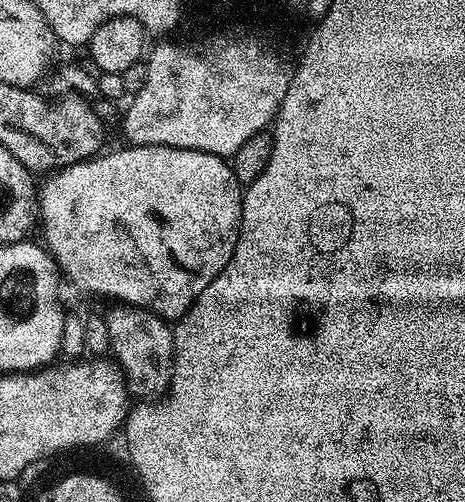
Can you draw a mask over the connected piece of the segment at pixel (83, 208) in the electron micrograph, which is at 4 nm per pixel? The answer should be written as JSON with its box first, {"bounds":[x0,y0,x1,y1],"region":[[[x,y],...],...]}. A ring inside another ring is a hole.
{"bounds":[38,144,244,322],"region":[[[141,144],[139,146],[124,146],[121,152],[112,152],[109,156],[105,154],[97,154],[92,157],[91,160],[83,160],[77,164],[71,164],[68,168],[61,168],[53,171],[51,175],[47,177],[48,180],[45,184],[41,183],[38,188],[38,228],[44,231],[43,243],[46,245],[49,252],[52,253],[52,258],[56,262],[57,269],[62,273],[63,279],[68,280],[76,288],[81,288],[84,292],[89,292],[92,296],[105,296],[108,300],[116,300],[112,302],[119,302],[124,306],[131,306],[134,308],[146,308],[150,312],[156,313],[164,320],[169,322],[175,322],[180,319],[181,316],[185,316],[192,308],[192,304],[198,298],[198,294],[202,294],[202,290],[206,290],[206,286],[210,286],[210,282],[214,282],[214,278],[218,278],[218,274],[226,266],[226,262],[230,262],[230,258],[234,254],[234,246],[238,242],[240,237],[240,215],[242,214],[242,202],[244,201],[242,195],[242,185],[238,178],[232,172],[231,163],[223,156],[215,156],[214,154],[206,154],[205,152],[199,152],[198,150],[186,150],[185,148],[171,148],[170,146],[158,146],[157,144]]]}

